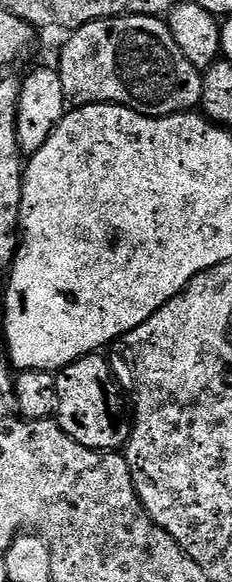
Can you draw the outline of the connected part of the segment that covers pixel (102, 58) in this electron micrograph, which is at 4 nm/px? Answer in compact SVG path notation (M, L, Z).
M109 17L103 21L93 21L87 25L82 25L69 34L66 46L62 49L62 54L58 57L56 68L60 75L60 83L64 87L64 95L71 106L81 107L84 105L123 105L132 111L142 113L146 117L167 117L173 113L184 113L193 110L202 100L204 84L202 85L203 74L184 59L180 47L176 47L176 39L172 39L170 26L165 20L157 17Z

